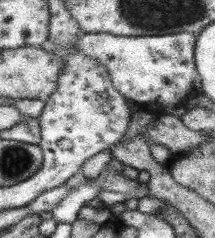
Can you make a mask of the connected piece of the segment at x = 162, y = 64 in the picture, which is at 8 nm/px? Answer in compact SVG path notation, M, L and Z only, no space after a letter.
M188 32L163 35L138 35L123 37L113 34L82 34L73 48L55 46L49 40L44 41L40 48L58 54L67 55L72 49L93 58L106 67L112 86L123 96L129 98L136 108L144 109L156 115L168 107L185 105L196 91L193 80L197 72L193 61L195 35Z

